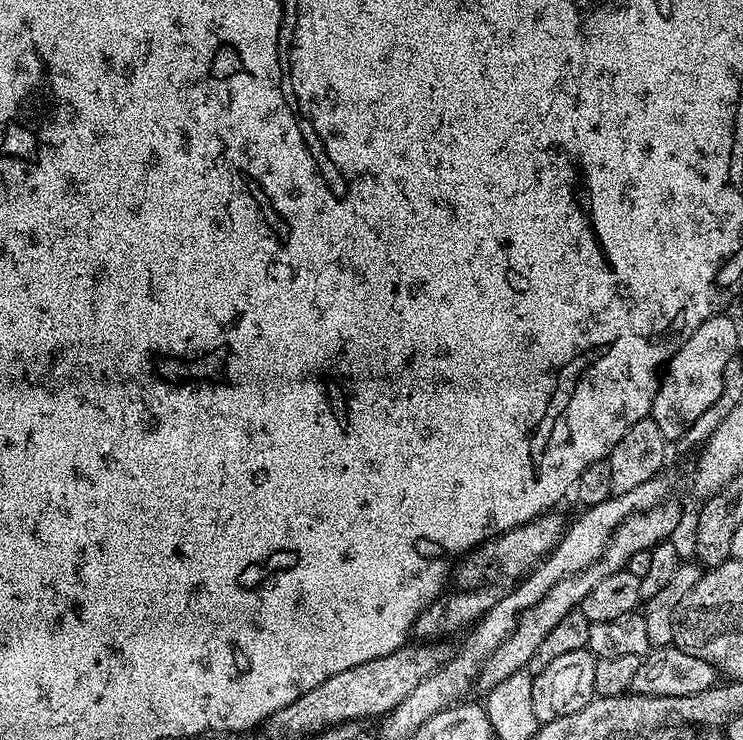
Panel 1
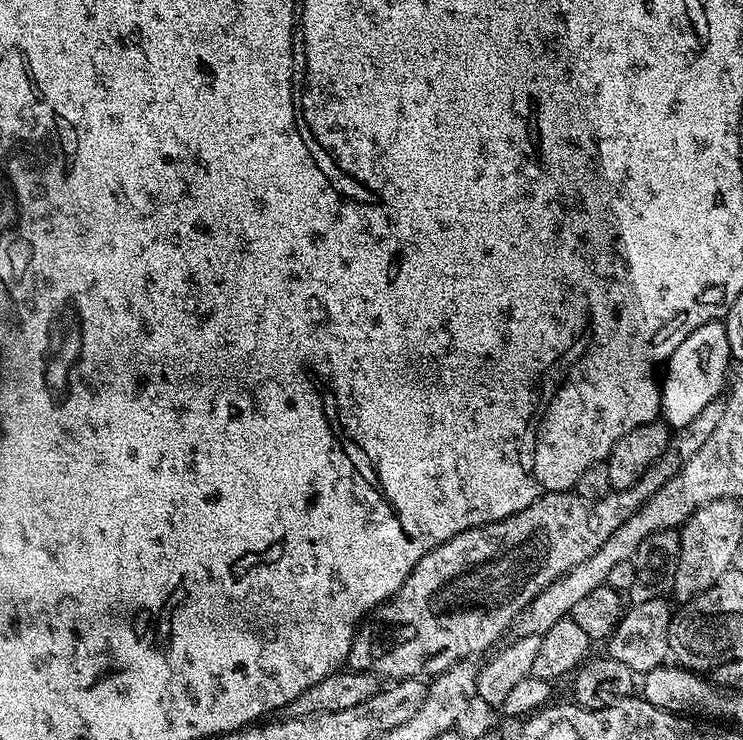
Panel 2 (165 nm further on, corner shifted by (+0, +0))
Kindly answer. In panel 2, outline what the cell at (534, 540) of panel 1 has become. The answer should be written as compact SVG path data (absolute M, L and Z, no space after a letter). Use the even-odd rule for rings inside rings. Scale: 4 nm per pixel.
M715 400L708 403L687 426L675 429L658 462L653 462L646 469L646 474L642 474L642 478L638 478L638 482L626 490L611 491L606 498L591 503L578 498L575 491L547 492L526 506L526 510L505 520L495 520L492 524L466 530L427 552L418 566L414 566L399 591L369 612L357 627L356 638L346 661L347 667L354 672L370 672L388 682L435 678L447 668L476 658L472 656L486 651L491 644L499 645L500 635L511 629L522 610L526 610L526 606L530 606L530 602L534 602L534 598L538 598L546 586L593 556L602 542L606 542L614 530L626 522L626 518L654 498L654 494L658 494L658 490L662 490L662 486L666 486L666 482L670 482L670 478L674 478L674 474L678 474L678 470L682 470L686 462L694 458L694 454L698 454L699 448L710 439L710 434L714 434L725 410L724 400Z

